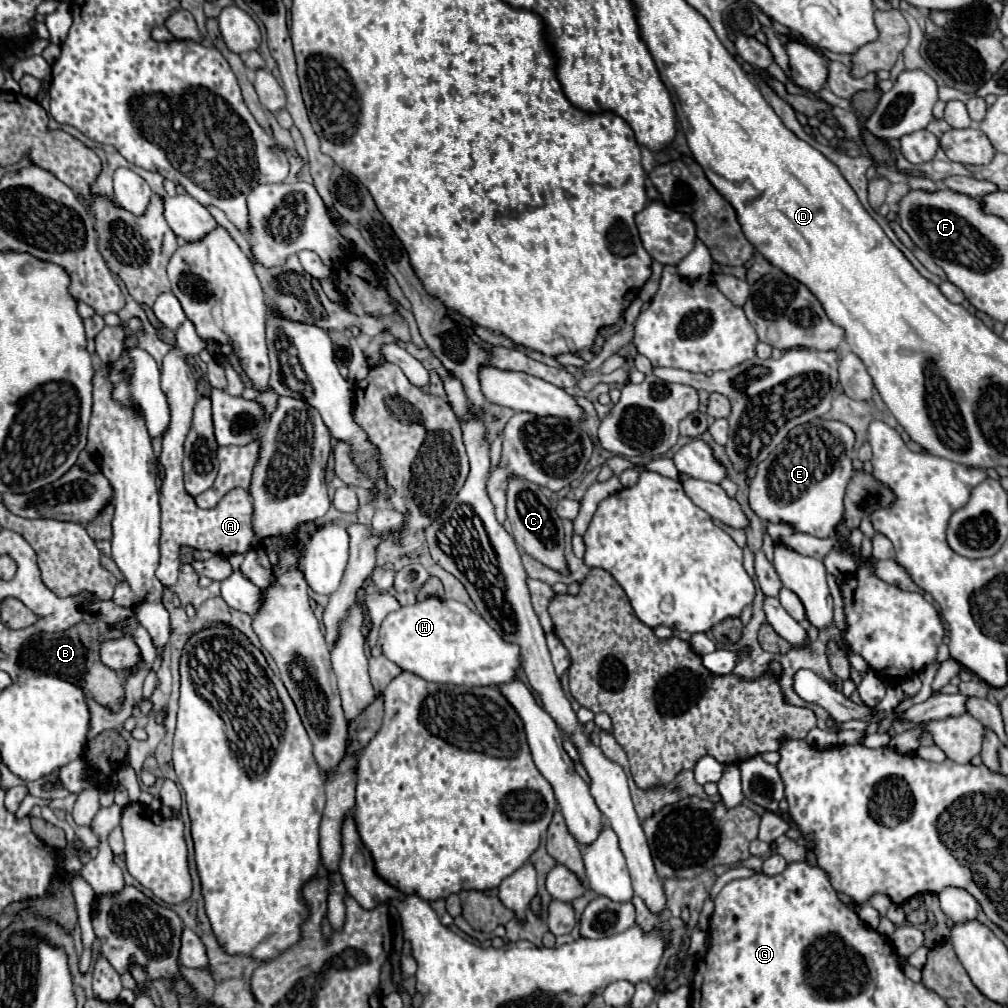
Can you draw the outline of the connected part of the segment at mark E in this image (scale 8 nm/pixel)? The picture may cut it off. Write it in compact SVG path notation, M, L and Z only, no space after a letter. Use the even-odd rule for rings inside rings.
M815 418L811 422L805 422L797 428L793 428L787 438L775 448L773 454L769 454L761 464L757 464L757 472L755 472L755 478L749 486L749 506L751 510L763 520L763 522L783 522L783 524L789 524L795 528L795 532L805 532L805 534L811 534L811 536L817 536L817 538L829 538L835 530L835 526L839 524L839 520L843 518L843 496L845 496L845 488L849 484L849 476L853 476L853 444L855 444L855 434L853 430L847 426L847 424L841 424L841 422L835 422L835 420L821 420L821 418Z

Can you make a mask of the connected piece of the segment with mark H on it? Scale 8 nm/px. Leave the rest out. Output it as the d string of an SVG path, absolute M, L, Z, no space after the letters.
M427 598L413 606L403 606L383 620L379 640L383 654L391 662L429 682L467 688L499 686L511 682L521 668L519 646L503 640L481 614L455 600Z

